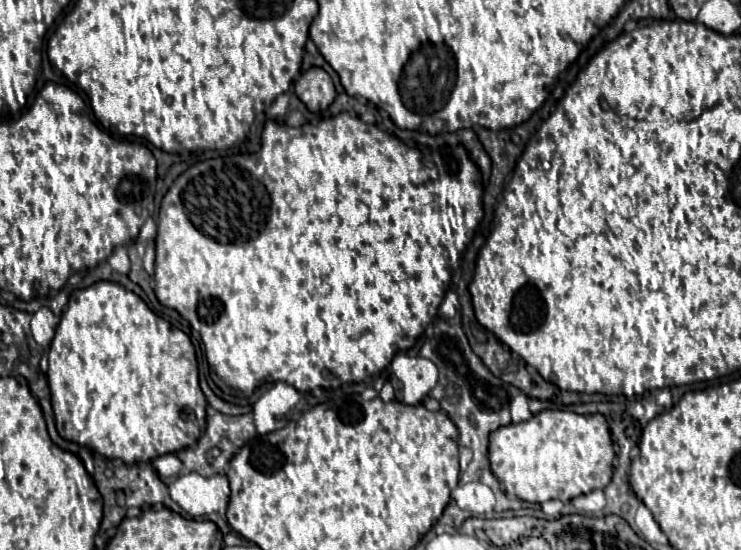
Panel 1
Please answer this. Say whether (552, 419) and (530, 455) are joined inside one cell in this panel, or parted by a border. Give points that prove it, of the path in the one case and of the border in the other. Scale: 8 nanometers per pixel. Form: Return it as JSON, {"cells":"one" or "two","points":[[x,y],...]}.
{"cells":"one","points":[[540,433]]}

